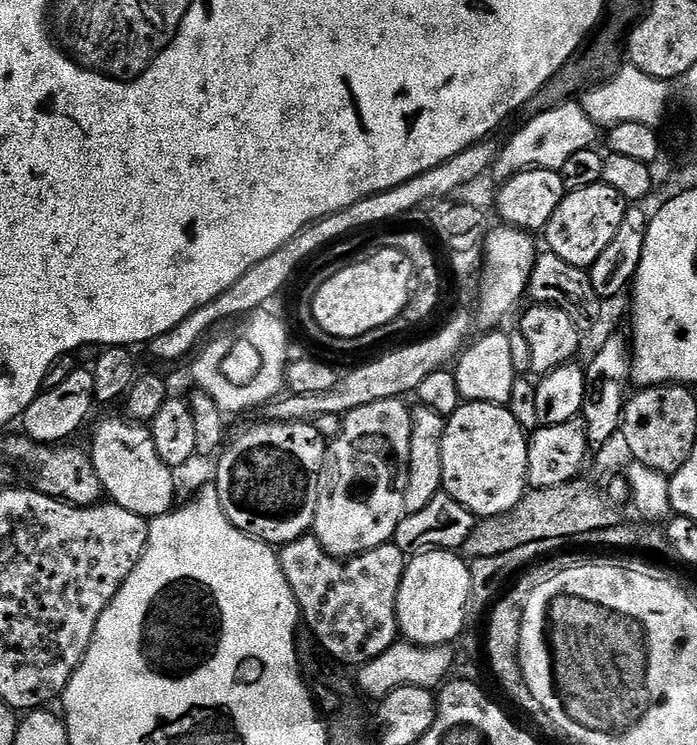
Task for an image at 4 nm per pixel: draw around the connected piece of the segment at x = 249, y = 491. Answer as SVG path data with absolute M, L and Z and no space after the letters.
M263 422L264 424L252 424L245 432L240 432L236 436L236 441L229 443L223 449L219 457L220 465L216 468L216 477L214 483L218 490L218 498L226 518L238 530L247 532L250 536L255 536L258 540L265 540L267 544L273 546L283 546L294 542L299 536L307 536L312 532L312 523L316 517L316 511L322 499L322 477L326 472L326 441L324 437L318 434L315 423L312 422Z

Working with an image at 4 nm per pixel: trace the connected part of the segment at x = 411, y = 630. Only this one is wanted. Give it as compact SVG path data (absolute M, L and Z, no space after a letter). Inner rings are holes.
M429 550L416 555L404 565L402 586L398 592L396 620L400 623L400 636L407 643L421 648L438 648L461 639L468 620L468 599L472 593L472 570L463 555L452 550Z

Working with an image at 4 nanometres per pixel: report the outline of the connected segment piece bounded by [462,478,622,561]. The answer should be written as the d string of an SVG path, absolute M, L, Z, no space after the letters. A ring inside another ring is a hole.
M577 478L562 486L532 488L524 493L514 510L477 519L470 538L466 538L464 543L463 555L469 561L494 558L494 554L510 554L510 550L518 550L518 546L530 546L530 542L542 542L550 538L568 542L577 536L591 537L594 532L621 523L622 516L616 509L619 507L601 489L600 493L590 481L584 479Z

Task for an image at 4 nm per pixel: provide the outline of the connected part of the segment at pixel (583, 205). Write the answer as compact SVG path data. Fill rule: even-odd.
M606 183L571 189L550 218L546 229L547 247L562 258L562 262L570 262L575 268L591 269L598 254L614 242L614 234L618 234L618 226L622 226L625 207L624 196Z

